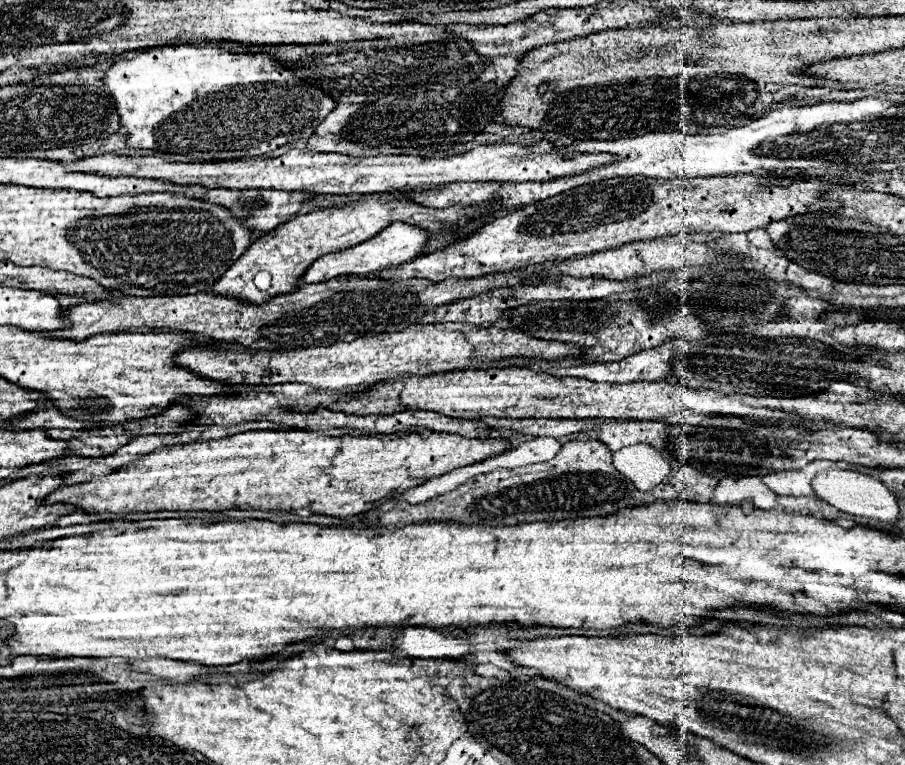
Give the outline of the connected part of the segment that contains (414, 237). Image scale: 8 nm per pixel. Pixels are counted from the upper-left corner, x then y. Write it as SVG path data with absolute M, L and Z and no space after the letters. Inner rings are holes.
M394 222L390 226L386 226L380 234L376 234L374 238L362 242L362 244L356 244L352 248L346 248L342 252L334 252L334 254L328 254L328 256L322 256L320 260L316 260L308 272L304 274L302 282L306 284L314 284L314 282L326 282L330 278L336 278L336 276L368 276L372 272L378 272L382 268L392 268L392 266L400 266L400 264L406 264L410 260L414 260L416 256L422 254L422 248L426 246L430 234L418 226L412 226L412 224L406 224L406 222Z

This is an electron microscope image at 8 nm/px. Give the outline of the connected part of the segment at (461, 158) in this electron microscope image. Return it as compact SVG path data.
M540 140L532 146L520 144L492 144L476 146L474 150L448 158L420 158L420 156L372 156L356 158L344 154L324 154L312 150L288 150L278 158L250 158L250 160L228 160L228 162L166 162L156 156L120 156L106 152L98 156L80 158L64 164L66 172L100 174L108 178L134 176L166 180L178 186L204 186L204 188L272 188L272 190L298 190L314 194L382 194L398 192L404 188L436 186L450 182L528 182L528 180L554 180L574 174L582 174L594 166L612 162L606 154L576 154L574 158L562 158L564 148L556 148L548 140Z

